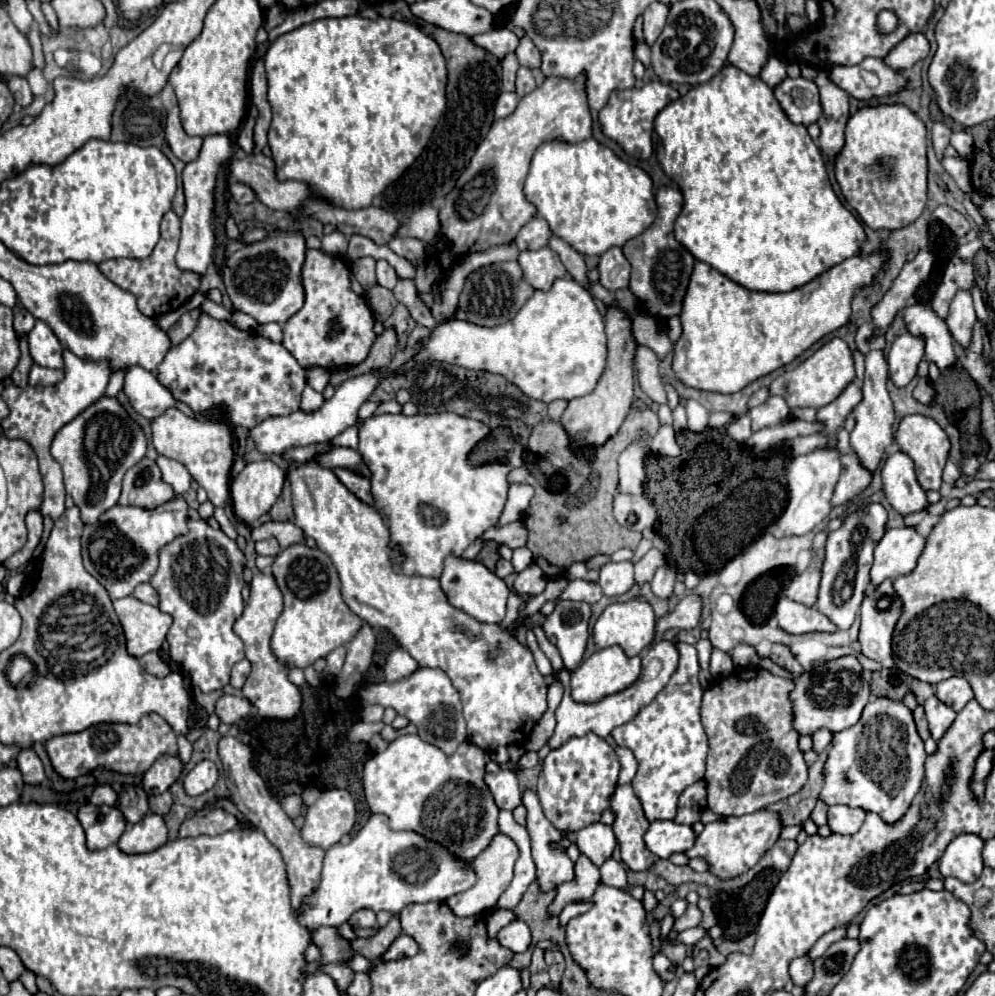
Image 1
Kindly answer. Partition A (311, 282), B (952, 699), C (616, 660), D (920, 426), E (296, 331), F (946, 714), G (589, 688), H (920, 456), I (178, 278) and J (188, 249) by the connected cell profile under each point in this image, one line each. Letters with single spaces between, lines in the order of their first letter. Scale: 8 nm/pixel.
A E
B
C G
D H
F
I
J

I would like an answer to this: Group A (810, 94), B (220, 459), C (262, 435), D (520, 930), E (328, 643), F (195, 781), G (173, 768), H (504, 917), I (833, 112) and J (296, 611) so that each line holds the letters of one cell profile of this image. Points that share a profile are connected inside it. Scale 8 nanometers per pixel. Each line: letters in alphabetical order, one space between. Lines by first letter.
A
B
C
D
E J
F
G
H
I

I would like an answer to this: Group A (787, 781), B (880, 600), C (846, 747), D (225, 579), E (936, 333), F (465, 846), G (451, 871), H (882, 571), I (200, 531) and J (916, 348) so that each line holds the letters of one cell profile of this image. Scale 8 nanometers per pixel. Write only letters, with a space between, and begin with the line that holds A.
A
B
C
D I
E
F
G
H
J

